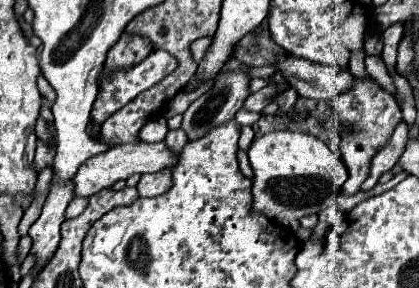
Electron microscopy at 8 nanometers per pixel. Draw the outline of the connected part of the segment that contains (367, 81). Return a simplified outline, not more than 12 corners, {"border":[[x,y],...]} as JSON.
{"border":[[371,77],[331,106],[355,195],[403,115]]}

